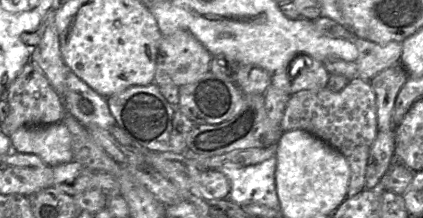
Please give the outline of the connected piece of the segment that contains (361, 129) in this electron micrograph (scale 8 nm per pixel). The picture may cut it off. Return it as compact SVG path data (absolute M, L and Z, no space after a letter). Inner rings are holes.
M352 79L339 92L324 88L301 90L290 95L280 128L282 132L307 131L338 150L350 167L348 197L364 190L369 152L378 132L376 98L369 81Z

